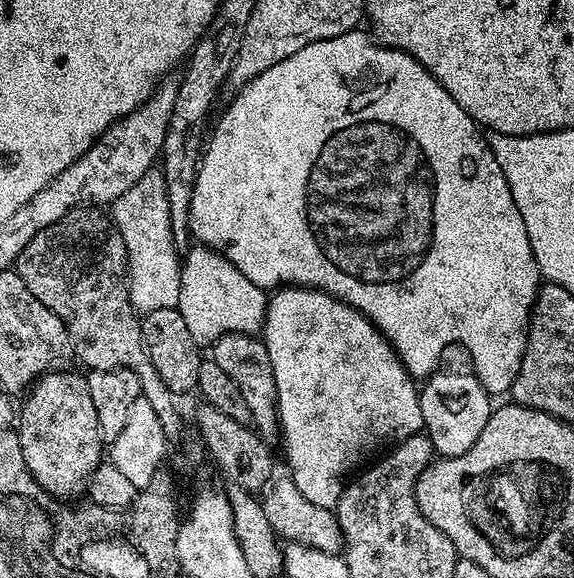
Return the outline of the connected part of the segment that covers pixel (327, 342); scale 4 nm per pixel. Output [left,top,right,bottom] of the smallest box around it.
[263,286,424,510]

